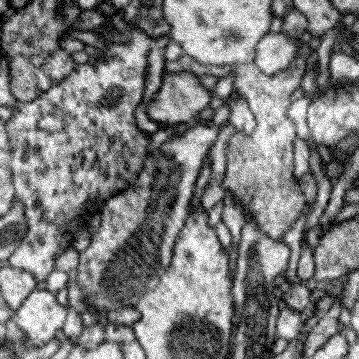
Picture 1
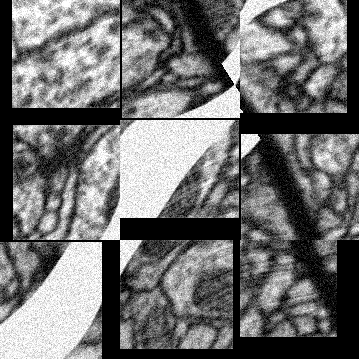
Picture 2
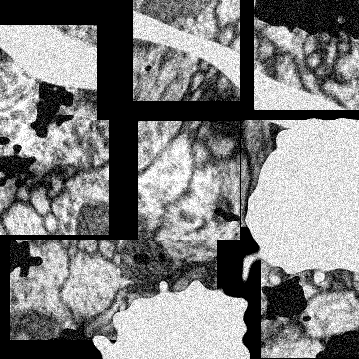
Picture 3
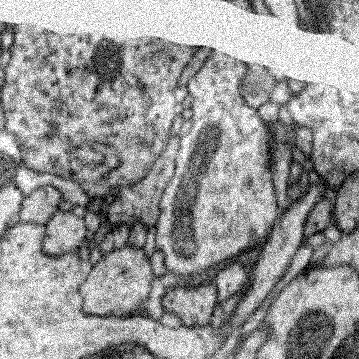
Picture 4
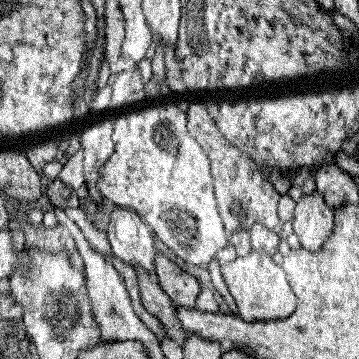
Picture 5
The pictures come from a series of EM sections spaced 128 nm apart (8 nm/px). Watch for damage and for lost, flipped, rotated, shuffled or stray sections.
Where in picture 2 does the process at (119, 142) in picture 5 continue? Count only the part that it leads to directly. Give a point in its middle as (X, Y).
(209, 277)

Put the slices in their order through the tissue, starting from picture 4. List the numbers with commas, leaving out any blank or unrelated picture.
4, 5, 3, 1, 2

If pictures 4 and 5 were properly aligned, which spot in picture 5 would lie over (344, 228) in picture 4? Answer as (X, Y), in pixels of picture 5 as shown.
(29, 201)

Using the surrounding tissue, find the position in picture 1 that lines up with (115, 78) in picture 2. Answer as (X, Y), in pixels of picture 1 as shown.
(105, 154)

